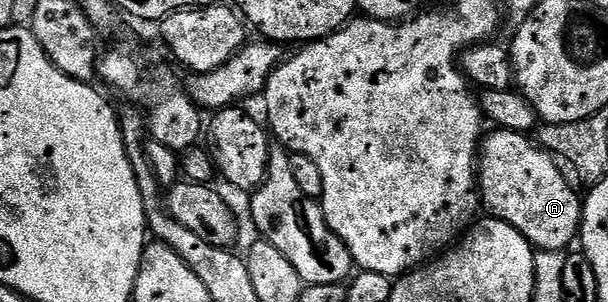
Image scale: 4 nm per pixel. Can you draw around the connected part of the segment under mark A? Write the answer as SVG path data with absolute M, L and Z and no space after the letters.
M494 128L492 132L479 146L480 204L484 208L486 205L492 216L511 223L511 227L518 229L534 250L568 250L568 245L578 240L581 231L582 194L573 190L574 182L565 178L566 170L559 164L558 158L550 150L541 148L536 140L510 129Z

